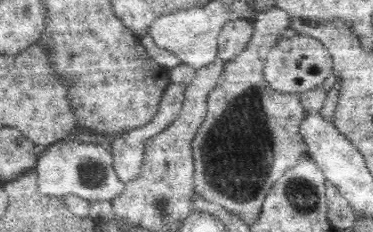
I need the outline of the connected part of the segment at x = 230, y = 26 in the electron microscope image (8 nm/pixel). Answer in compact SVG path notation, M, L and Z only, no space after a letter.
M246 19L226 24L217 39L217 57L224 60L224 63L229 62L247 46L252 34L253 24Z

